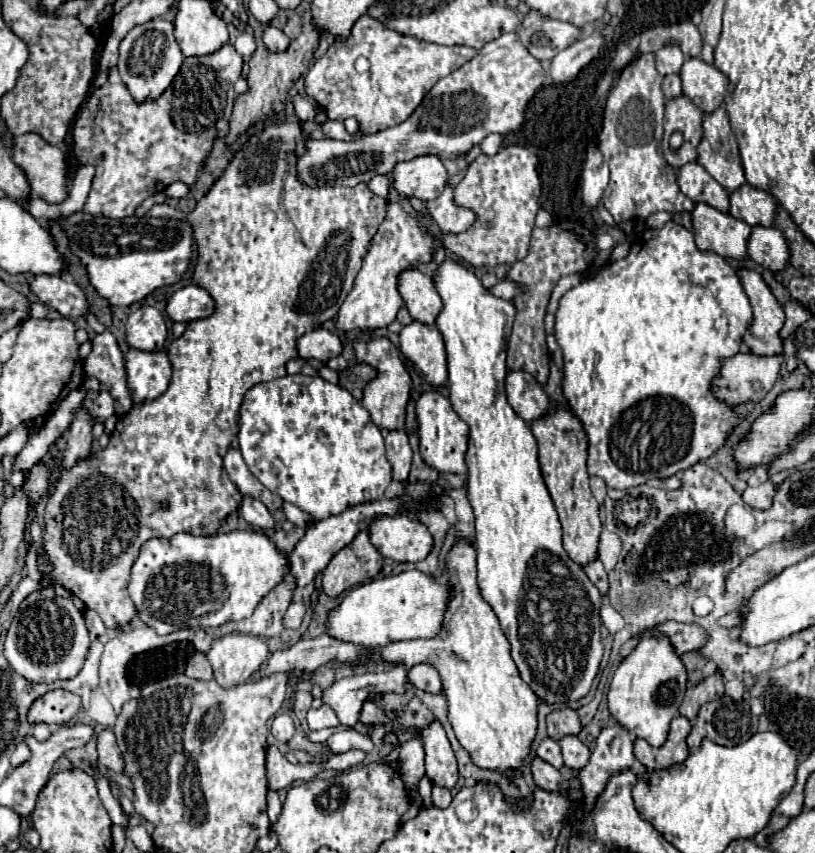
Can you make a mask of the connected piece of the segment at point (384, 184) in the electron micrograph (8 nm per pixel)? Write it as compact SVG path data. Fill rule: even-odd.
M376 176L376 178L372 178L372 180L368 182L368 188L370 188L374 194L378 194L378 196L388 198L388 190L390 190L390 178L388 178L388 176Z

